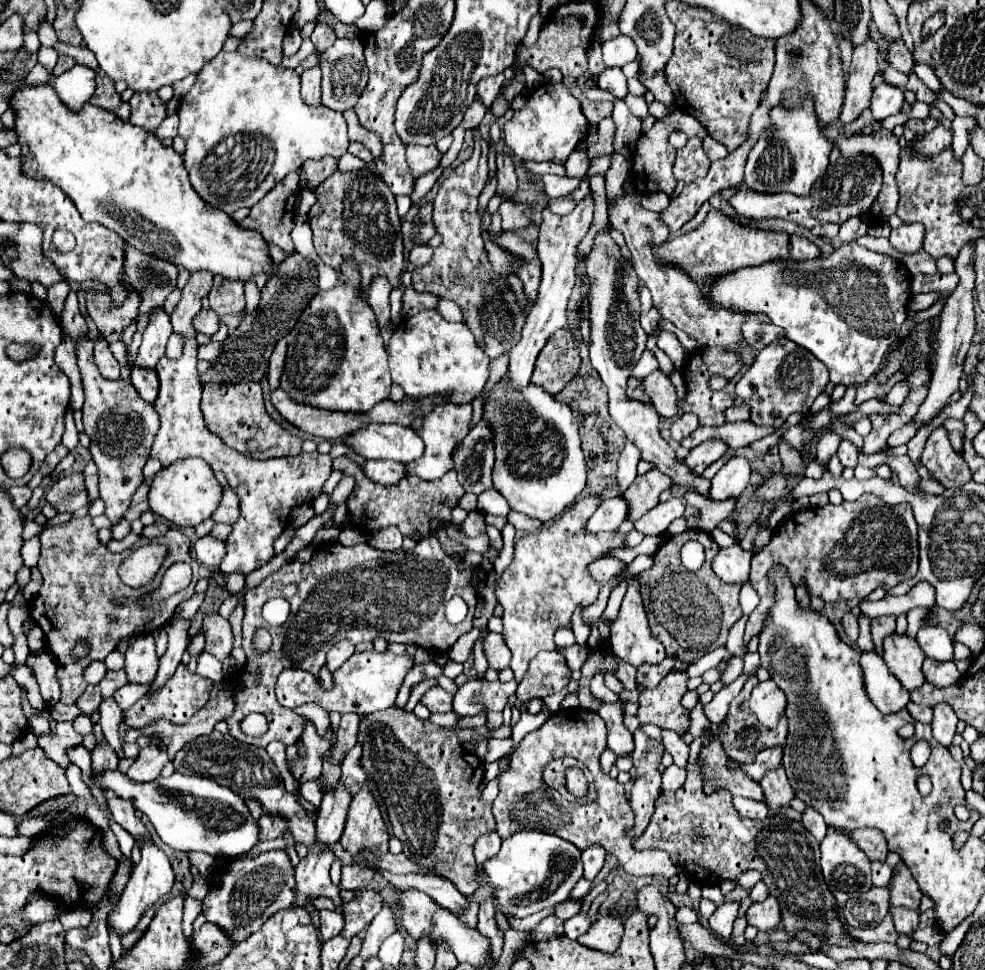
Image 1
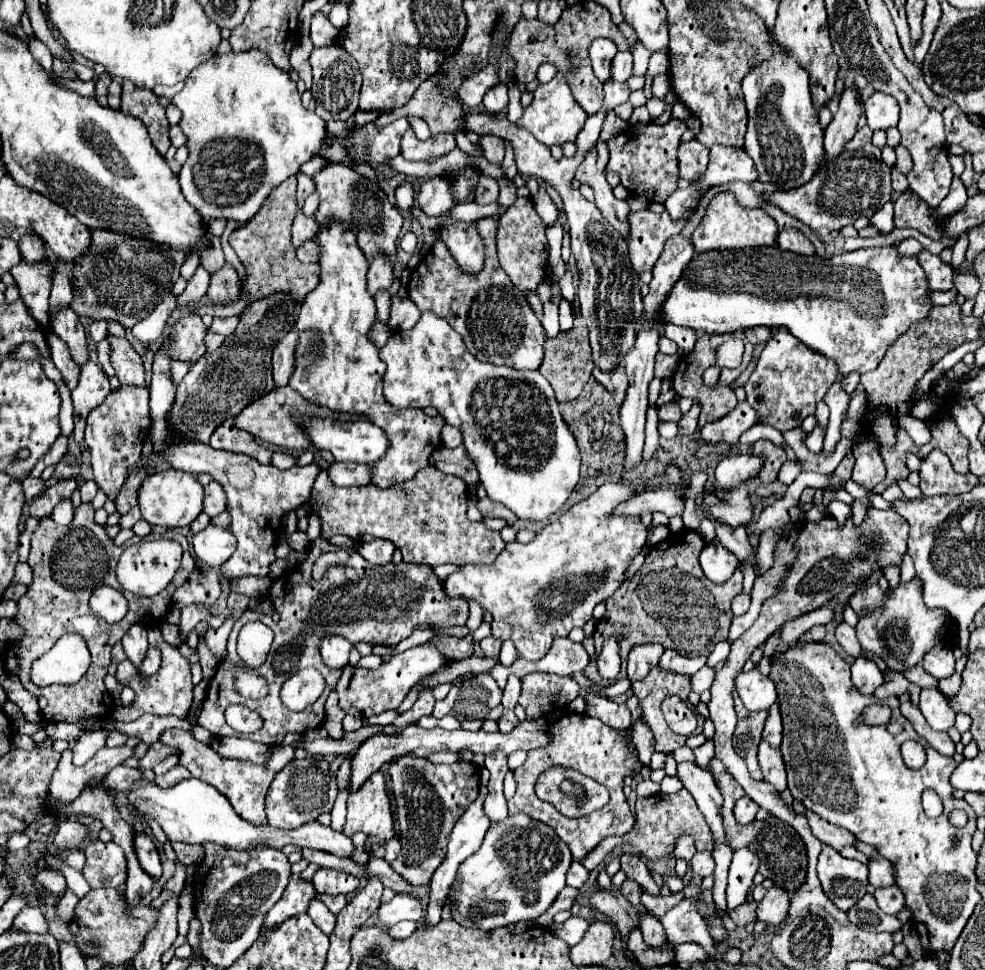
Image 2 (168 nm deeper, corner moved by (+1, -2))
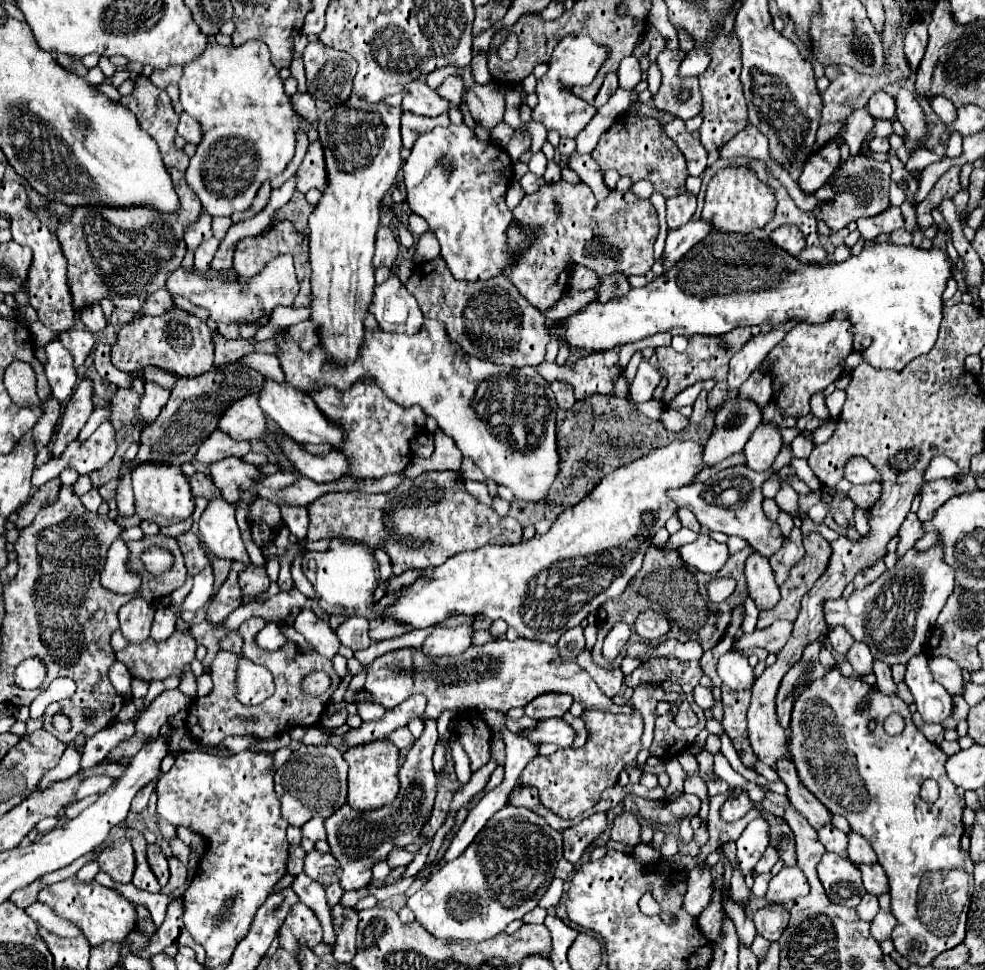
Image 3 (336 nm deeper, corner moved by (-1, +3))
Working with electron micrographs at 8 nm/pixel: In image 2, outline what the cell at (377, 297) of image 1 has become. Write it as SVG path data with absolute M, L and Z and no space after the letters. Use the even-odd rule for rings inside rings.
M374 256L368 270L368 290L374 296L378 290L388 290L392 284L392 258L390 256Z

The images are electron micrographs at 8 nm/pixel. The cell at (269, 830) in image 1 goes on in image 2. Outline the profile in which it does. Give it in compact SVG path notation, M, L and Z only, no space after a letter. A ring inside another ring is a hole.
M292 760L272 782L270 792L266 796L266 816L268 824L282 830L292 830L302 826L304 822L316 820L320 814L330 812L332 804L336 800L338 788L336 778L330 772L330 762L326 760Z

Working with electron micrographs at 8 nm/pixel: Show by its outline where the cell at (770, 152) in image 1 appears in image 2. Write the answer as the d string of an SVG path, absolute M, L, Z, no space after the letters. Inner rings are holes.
M774 50L770 60L744 76L742 92L748 108L744 150L754 160L760 182L778 184L784 190L800 188L814 176L824 158L824 134L818 124L818 110L810 98L808 72L790 54Z

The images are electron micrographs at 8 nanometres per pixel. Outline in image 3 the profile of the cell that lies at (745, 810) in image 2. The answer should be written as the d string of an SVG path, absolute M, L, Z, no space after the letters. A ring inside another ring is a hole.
M742 793L742 795L738 795L736 799L728 799L728 801L722 805L720 817L722 817L724 821L738 821L738 819L744 817L750 809L754 809L754 801L748 797L748 793Z

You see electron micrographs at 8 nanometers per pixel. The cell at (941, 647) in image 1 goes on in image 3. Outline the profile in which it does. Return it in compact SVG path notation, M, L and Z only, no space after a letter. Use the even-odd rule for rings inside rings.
M928 655L928 667L932 671L932 677L942 685L946 687L946 691L950 691L950 695L954 693L960 693L962 691L962 671L960 667L952 661L952 659L946 659L946 657L934 657L934 655Z

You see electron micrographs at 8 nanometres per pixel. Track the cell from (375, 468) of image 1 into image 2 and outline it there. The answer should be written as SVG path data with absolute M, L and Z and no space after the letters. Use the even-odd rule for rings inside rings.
M332 462L326 470L336 486L368 486L372 476L370 468L358 462Z

